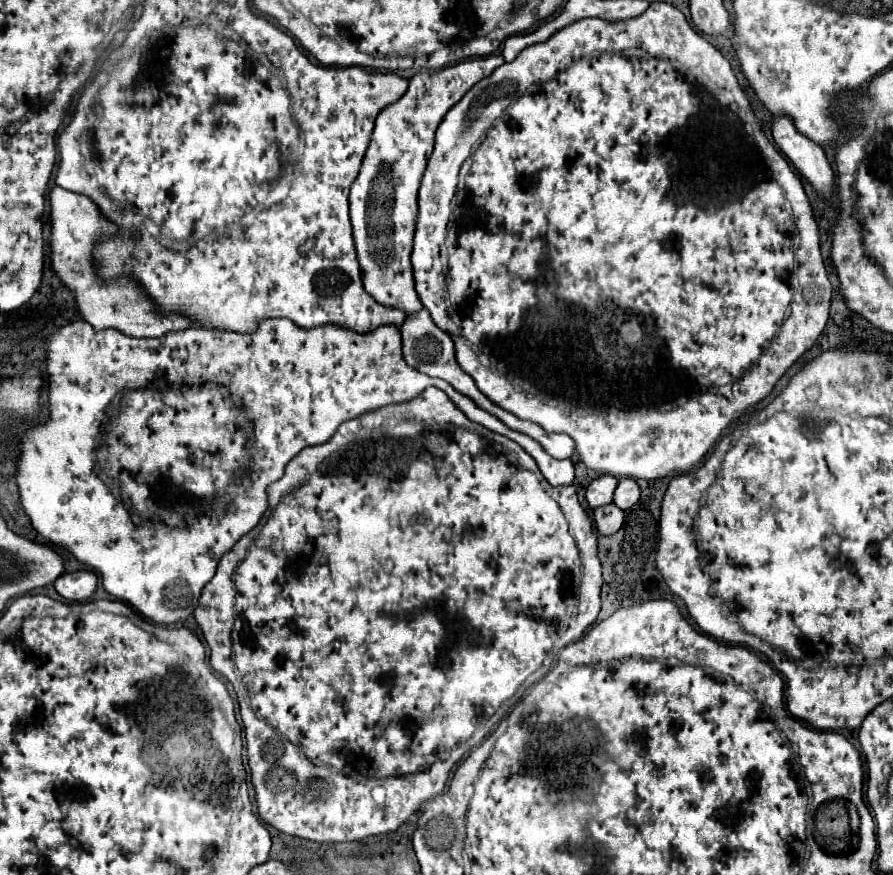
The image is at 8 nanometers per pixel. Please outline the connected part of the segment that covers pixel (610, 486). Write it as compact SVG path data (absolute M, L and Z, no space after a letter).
M598 476L596 480L592 480L586 490L588 506L594 510L594 508L610 504L614 490L616 490L616 484L618 484L618 480L612 476Z

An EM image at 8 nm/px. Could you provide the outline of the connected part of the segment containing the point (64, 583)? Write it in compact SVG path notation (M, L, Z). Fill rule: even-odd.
M80 570L80 572L70 572L70 574L62 574L56 582L54 588L56 592L70 600L70 602L86 602L92 598L94 590L96 590L96 574L90 570Z

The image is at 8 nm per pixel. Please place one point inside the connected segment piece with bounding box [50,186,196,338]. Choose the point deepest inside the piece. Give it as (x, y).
(77, 226)

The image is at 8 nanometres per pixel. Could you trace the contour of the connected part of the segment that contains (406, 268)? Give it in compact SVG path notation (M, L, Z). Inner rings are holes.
M502 54L464 60L434 72L418 72L410 78L406 94L386 106L378 118L364 154L362 168L350 190L350 218L354 244L362 270L364 290L382 306L402 310L412 316L422 310L412 278L412 234L418 210L418 186L426 170L426 160L434 148L434 132L446 112L482 78L490 76L504 64ZM392 174L392 178L390 178ZM390 182L392 182L392 222L390 216ZM392 226L392 230L390 230Z

